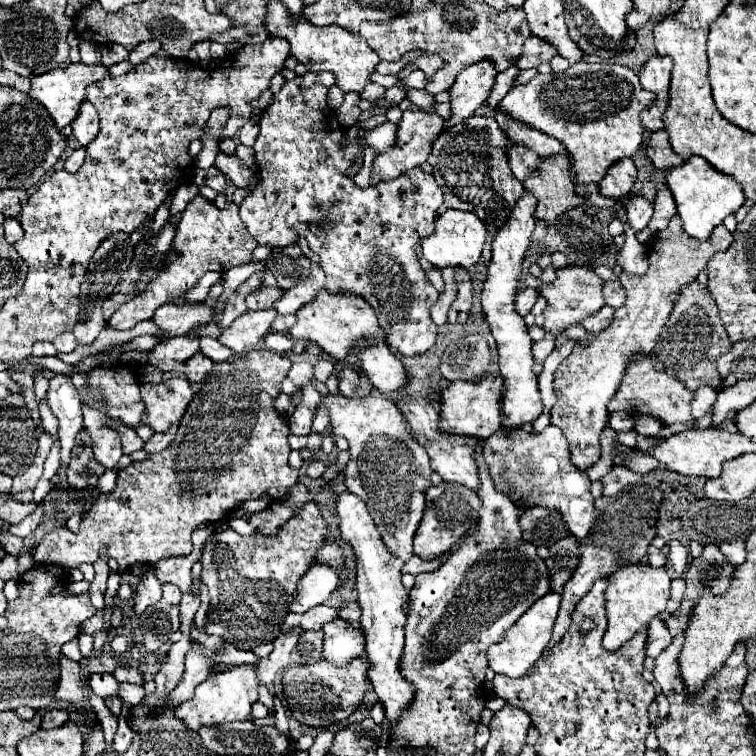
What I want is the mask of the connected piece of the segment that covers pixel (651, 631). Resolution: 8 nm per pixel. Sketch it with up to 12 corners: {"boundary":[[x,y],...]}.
{"boundary":[[664,622],[649,623],[646,655],[656,658],[672,642]]}

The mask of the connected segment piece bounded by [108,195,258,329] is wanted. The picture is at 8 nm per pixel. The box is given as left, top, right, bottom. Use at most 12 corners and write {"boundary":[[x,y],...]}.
{"boundary":[[196,197],[162,267],[108,321],[132,329],[204,273],[252,261],[238,205]]}

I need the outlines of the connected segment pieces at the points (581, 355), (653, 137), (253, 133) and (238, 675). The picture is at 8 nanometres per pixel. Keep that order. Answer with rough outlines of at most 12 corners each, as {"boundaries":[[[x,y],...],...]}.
{"boundaries":[[[674,215],[642,277],[620,275],[614,323],[554,373],[550,423],[586,471],[630,357],[650,353],[680,287],[726,251]],[[664,129],[650,133],[644,145],[656,169],[684,161],[672,151]],[[246,123],[238,133],[240,143],[252,147],[258,137],[258,125]],[[256,665],[210,675],[176,707],[190,729],[250,719]]]}

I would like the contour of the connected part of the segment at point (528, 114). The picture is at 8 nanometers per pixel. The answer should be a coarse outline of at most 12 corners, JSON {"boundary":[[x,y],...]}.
{"boundary":[[572,63],[512,87],[500,109],[598,183],[642,145],[654,101],[622,65]]}

